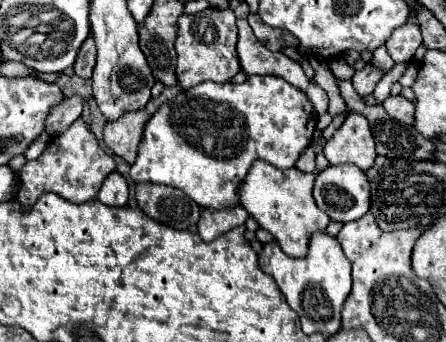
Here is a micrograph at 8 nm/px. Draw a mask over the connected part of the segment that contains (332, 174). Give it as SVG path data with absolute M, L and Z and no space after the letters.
M338 164L338 166L328 166L322 172L314 174L314 188L312 196L316 200L316 206L324 210L330 220L336 222L350 222L362 218L370 210L370 182L366 172L356 168L354 164Z

